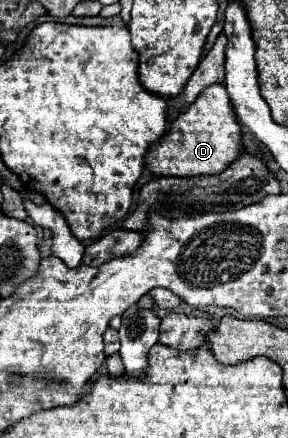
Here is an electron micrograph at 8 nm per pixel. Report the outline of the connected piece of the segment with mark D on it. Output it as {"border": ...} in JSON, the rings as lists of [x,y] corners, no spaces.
{"border":[[[224,85],[206,87],[198,99],[182,111],[168,127],[168,131],[146,151],[144,165],[154,177],[194,177],[194,175],[216,175],[224,171],[242,151],[240,125],[236,121],[232,103]]]}

